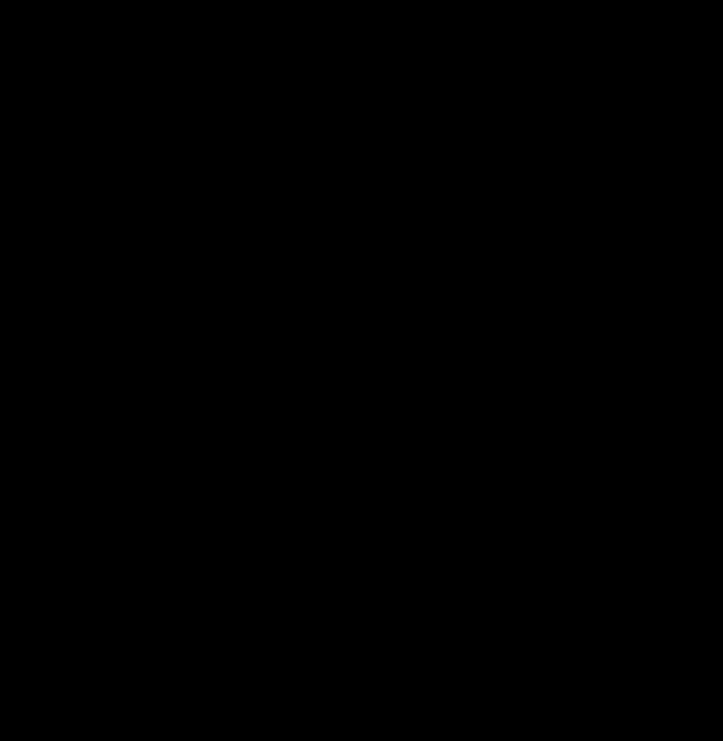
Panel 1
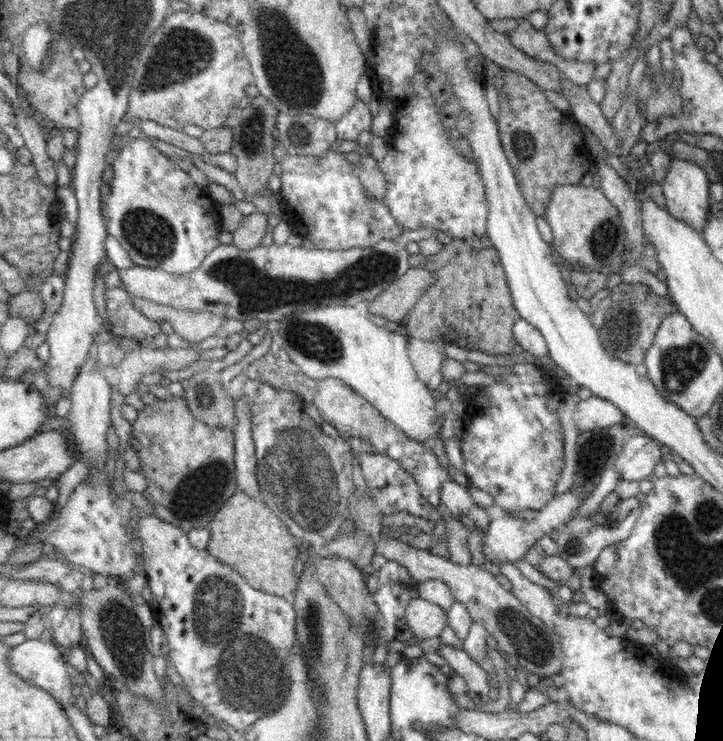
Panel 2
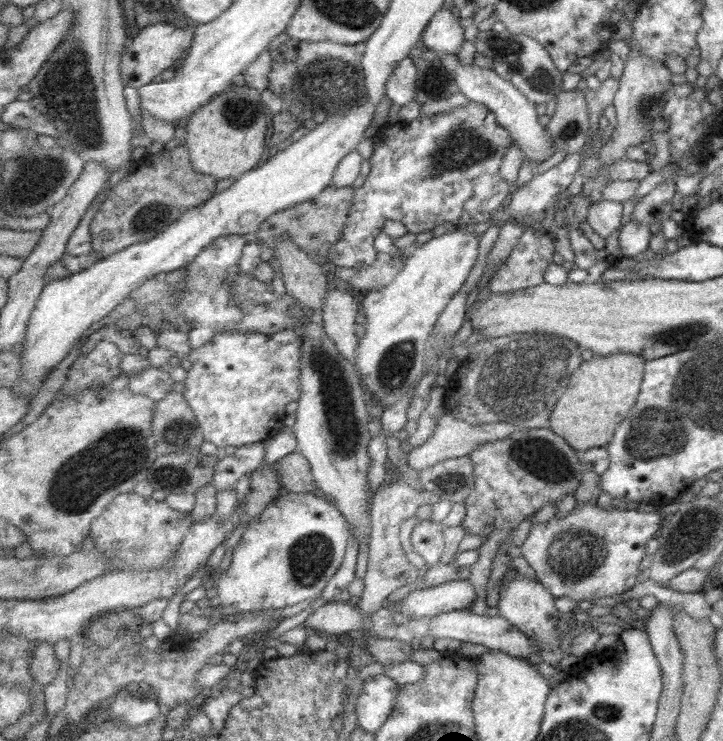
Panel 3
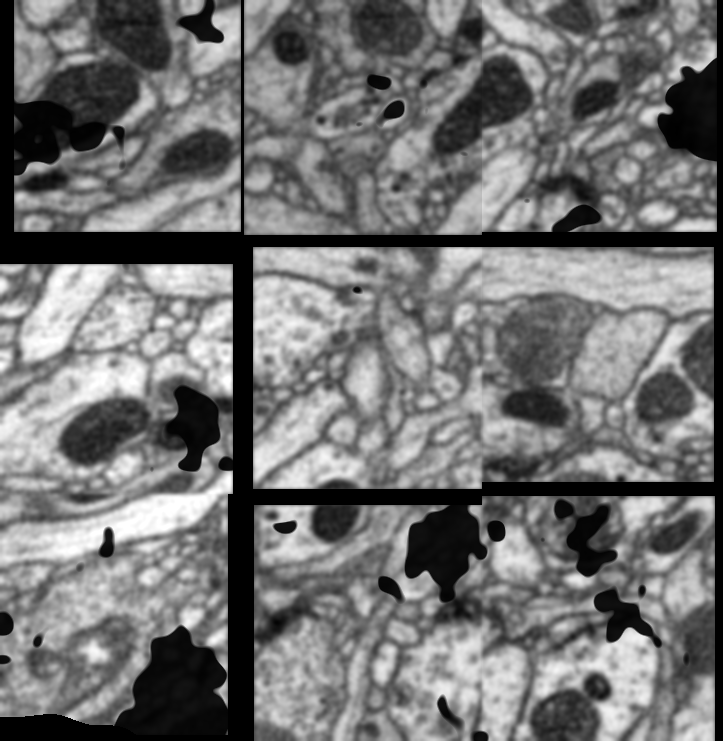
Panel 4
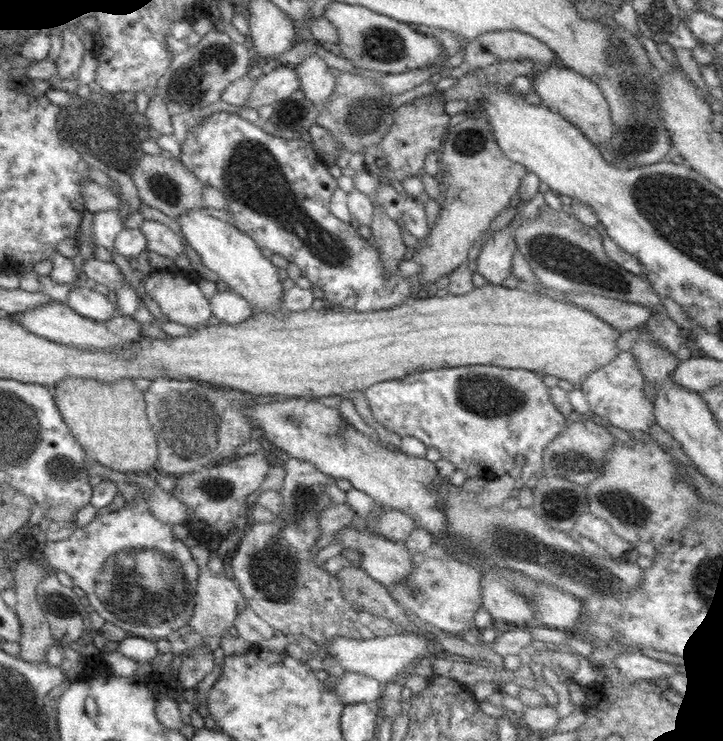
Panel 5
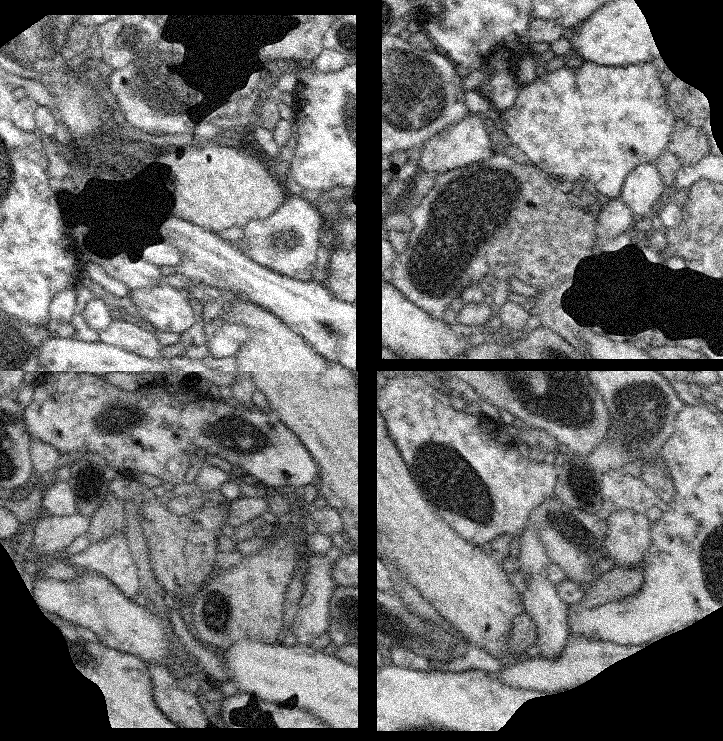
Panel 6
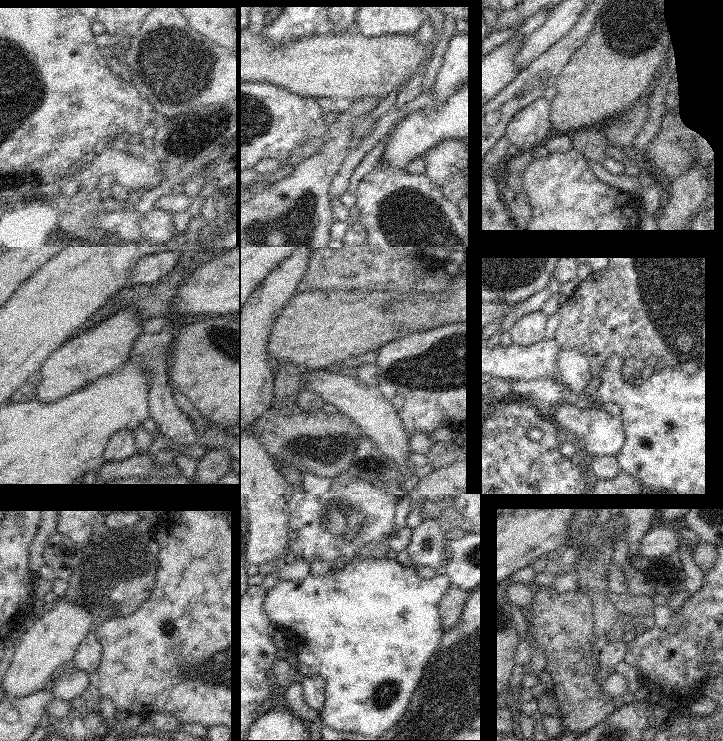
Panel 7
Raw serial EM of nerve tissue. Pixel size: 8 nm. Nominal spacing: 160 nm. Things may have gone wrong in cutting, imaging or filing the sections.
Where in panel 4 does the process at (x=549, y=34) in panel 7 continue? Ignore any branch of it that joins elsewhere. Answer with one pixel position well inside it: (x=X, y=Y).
(x=655, y=212)

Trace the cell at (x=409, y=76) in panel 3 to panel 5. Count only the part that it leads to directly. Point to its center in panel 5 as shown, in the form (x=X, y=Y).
(x=316, y=80)

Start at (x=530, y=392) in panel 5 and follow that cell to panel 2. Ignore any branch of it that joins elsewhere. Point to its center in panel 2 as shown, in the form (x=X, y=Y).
(x=321, y=200)

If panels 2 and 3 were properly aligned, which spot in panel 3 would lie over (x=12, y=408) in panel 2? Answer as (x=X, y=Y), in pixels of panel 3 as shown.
(x=504, y=668)

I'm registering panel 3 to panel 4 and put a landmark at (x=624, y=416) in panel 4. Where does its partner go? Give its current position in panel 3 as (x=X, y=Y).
(x=611, y=453)

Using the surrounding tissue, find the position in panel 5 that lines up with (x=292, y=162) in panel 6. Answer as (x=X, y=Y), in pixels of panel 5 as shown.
(x=130, y=484)

